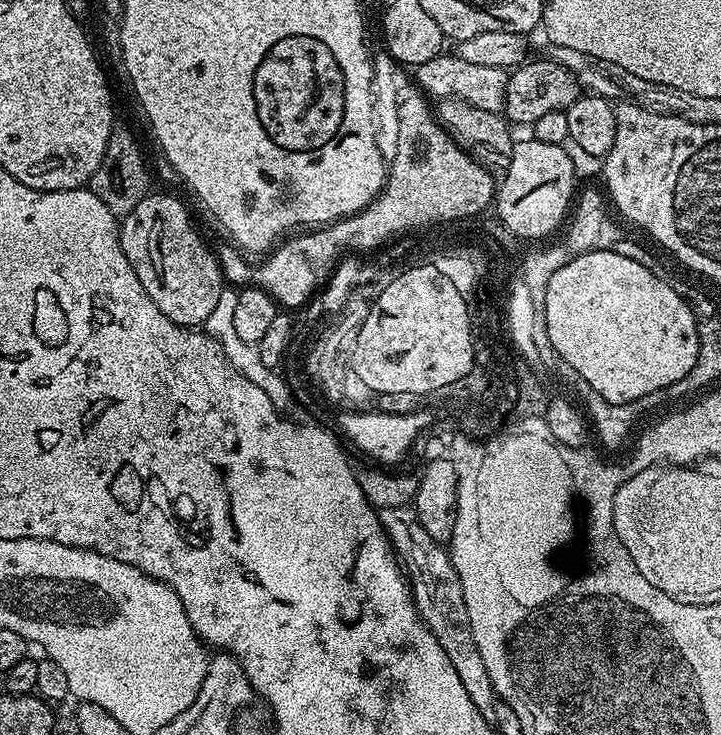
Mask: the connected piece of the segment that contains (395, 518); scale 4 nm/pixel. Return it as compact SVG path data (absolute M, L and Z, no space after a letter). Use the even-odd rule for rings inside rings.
M381 508L378 515L384 527L388 541L396 559L402 565L408 577L408 587L412 590L412 601L416 603L422 622L438 638L442 650L446 650L446 658L450 658L450 666L458 670L458 678L462 678L462 686L466 686L466 694L470 694L470 702L478 706L478 710L486 718L491 717L492 706L498 697L490 682L490 674L486 674L486 662L482 662L482 654L478 654L478 646L470 634L470 614L466 614L466 598L462 594L462 582L458 570L454 570L449 549L439 544L418 522L415 511L407 508Z

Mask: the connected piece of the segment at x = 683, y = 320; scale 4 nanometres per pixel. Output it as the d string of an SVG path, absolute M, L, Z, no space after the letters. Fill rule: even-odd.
M613 250L582 254L566 263L566 266L562 266L557 273L549 278L549 286L546 288L546 321L550 341L553 343L554 350L564 360L565 365L572 367L594 391L610 404L634 402L635 399L666 388L672 383L686 378L686 374L690 374L694 370L698 360L699 338L696 329L696 316L691 313L688 303L672 289L668 280L660 280L638 262L631 261Z

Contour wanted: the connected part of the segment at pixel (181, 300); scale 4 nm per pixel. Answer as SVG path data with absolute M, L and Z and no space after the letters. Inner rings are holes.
M153 191L142 198L130 214L123 217L119 225L120 249L126 254L138 282L142 282L142 290L150 294L154 306L166 318L181 326L200 326L218 302L218 294L226 287L224 274L220 270L220 262L215 251L208 249L208 244L196 233L184 204L176 196L163 196L162 193Z

